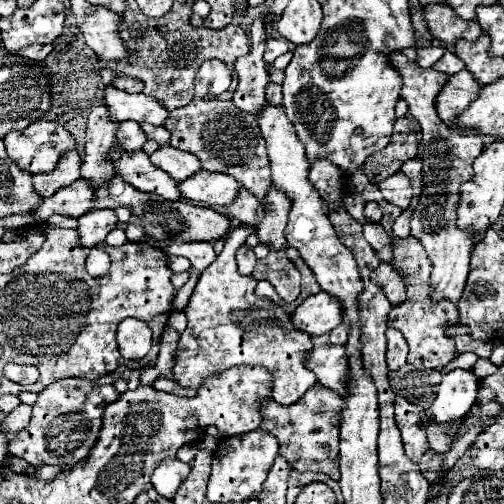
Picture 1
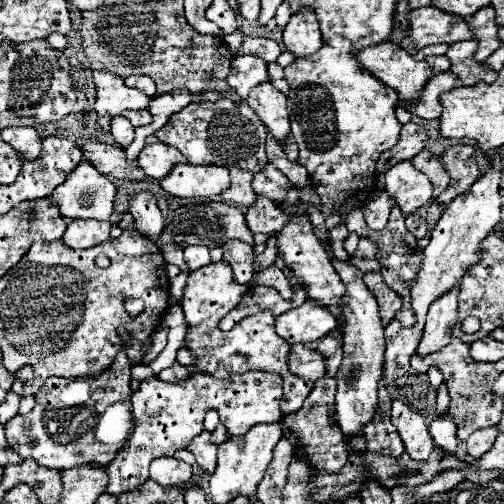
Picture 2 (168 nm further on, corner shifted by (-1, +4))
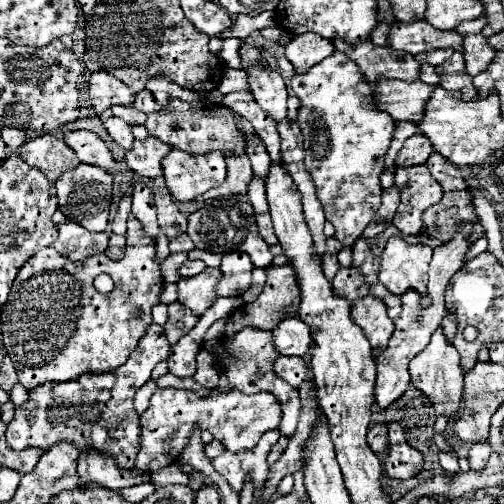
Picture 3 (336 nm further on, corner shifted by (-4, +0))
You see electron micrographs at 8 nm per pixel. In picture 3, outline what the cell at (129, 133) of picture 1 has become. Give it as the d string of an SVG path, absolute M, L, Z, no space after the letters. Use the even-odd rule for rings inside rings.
M109 118L103 126L107 128L109 136L111 136L119 146L123 146L125 150L127 150L127 148L131 148L131 144L133 144L133 140L135 140L135 138L133 138L133 134L131 134L131 126L129 126L125 120Z

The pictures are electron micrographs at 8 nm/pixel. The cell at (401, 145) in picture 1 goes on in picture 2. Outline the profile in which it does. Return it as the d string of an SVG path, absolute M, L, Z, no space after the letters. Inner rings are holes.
M408 122L402 126L402 134L400 140L396 142L396 146L392 146L388 152L384 152L378 160L378 174L386 172L388 168L392 168L398 162L404 160L412 160L420 150L424 150L426 146L426 130L422 124L418 122Z

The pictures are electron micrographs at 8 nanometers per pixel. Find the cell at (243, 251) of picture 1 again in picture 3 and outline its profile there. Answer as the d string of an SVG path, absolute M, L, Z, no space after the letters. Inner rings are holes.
M227 252L223 254L221 272L223 282L217 286L219 296L241 296L251 284L251 258L245 252Z

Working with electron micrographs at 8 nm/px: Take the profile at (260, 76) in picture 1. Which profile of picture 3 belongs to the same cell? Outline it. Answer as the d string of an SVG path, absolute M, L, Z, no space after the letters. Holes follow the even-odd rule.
M225 68L223 70L223 78L219 82L219 90L223 94L239 92L239 90L249 90L249 74L247 74L247 70Z

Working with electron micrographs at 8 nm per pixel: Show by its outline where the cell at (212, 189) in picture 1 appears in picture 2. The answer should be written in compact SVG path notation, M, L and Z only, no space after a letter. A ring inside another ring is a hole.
M176 164L160 186L176 198L214 198L230 184L228 170L214 164Z

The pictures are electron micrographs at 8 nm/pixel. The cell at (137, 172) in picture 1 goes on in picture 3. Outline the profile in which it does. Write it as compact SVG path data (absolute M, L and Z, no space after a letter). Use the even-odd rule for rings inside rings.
M87 130L69 132L65 136L65 142L75 150L75 154L79 156L81 162L99 166L103 170L115 170L117 168L117 160L113 158L111 150L95 132L87 132Z

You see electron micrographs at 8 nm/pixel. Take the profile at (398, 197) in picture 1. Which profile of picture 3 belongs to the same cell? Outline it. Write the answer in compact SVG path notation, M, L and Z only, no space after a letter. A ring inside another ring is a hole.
M425 166L397 168L395 186L401 190L401 204L393 218L393 226L405 234L419 234L423 226L423 210L437 204L443 190Z

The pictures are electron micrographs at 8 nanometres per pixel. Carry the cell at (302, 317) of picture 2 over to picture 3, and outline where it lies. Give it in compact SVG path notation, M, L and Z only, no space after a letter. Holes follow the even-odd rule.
M289 316L273 330L273 346L283 356L305 356L311 350L311 328L297 316Z

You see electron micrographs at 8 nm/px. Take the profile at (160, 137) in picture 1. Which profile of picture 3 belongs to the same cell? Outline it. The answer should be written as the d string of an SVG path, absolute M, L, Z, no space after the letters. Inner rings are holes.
M115 106L115 108L113 108L113 114L119 116L119 118L123 118L123 120L129 122L129 124L145 124L145 114L139 112L139 110L135 110L135 108Z

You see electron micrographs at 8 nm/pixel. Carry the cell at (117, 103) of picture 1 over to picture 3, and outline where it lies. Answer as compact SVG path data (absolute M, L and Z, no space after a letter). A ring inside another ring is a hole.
M93 72L91 74L89 96L93 100L93 110L97 114L101 114L103 110L107 110L115 104L131 106L131 102L133 102L133 92L129 90L129 86L107 72Z

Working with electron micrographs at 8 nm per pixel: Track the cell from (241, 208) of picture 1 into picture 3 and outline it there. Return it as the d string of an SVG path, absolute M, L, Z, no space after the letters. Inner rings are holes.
M227 156L227 178L223 180L221 186L208 190L205 194L197 196L195 201L214 200L231 197L233 195L245 195L249 190L249 182L253 178L251 164L247 156Z

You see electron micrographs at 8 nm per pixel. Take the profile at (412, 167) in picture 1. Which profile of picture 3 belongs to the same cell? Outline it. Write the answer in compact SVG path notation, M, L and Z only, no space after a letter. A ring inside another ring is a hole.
M433 152L433 154L429 156L429 160L425 162L425 166L427 166L427 170L431 172L431 176L433 176L435 180L437 180L437 172L449 174L449 176L447 176L447 178L443 176L443 180L439 180L441 186L443 186L443 198L439 200L439 204L435 204L435 206L427 208L427 212L423 212L423 228L421 228L421 232L423 232L425 236L431 236L431 238L449 240L449 238L453 236L453 232L455 232L455 228L457 228L459 222L471 220L471 222L475 222L475 232L477 232L477 234L471 236L471 240L473 240L473 242L479 240L479 236L483 234L483 228L481 228L481 224L479 224L479 220L477 220L477 214L475 214L475 210L473 210L473 204L471 204L471 196L469 196L469 192L467 192L467 188L465 188L465 182L463 182L463 178L461 178L459 170L457 170L447 158L439 156L437 152Z

